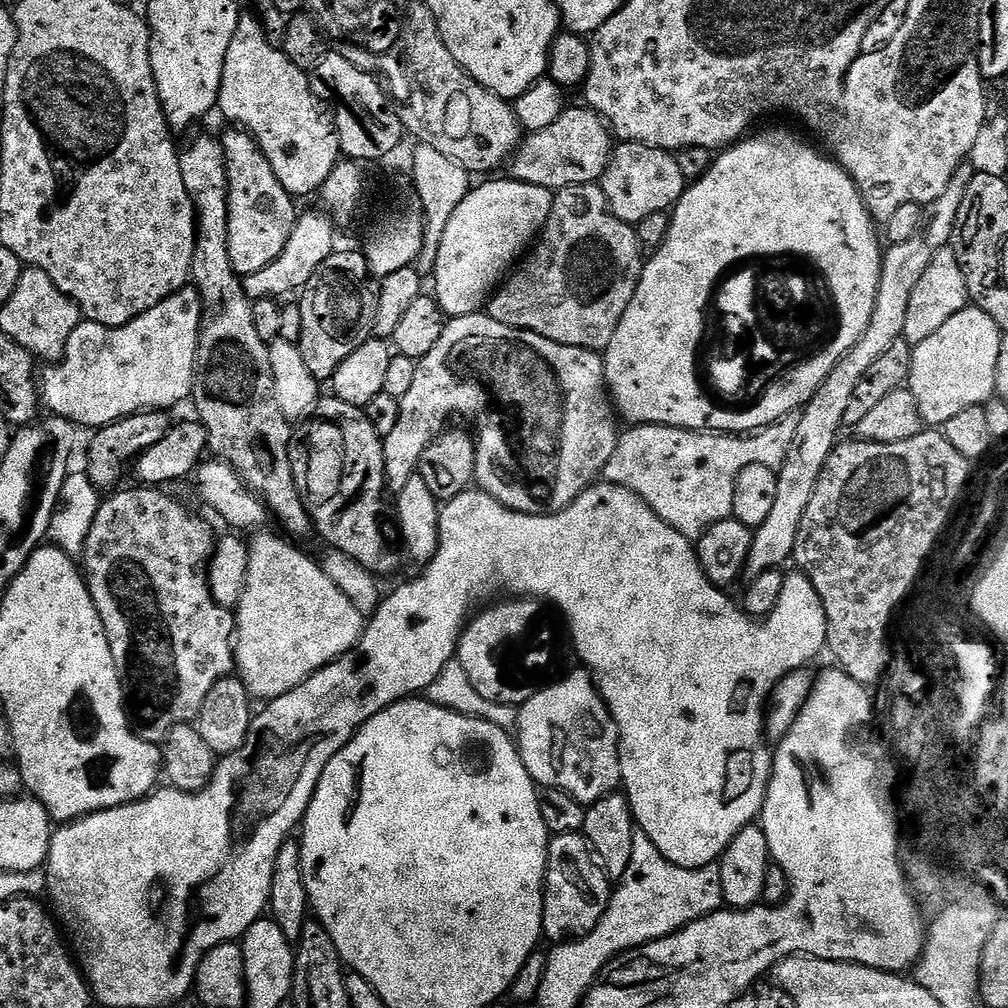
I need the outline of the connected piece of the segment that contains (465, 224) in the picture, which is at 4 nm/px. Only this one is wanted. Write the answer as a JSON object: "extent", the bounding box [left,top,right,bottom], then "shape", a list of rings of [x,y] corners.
{"extent":[434,178,554,317],"shape":[[[488,178],[485,184],[473,187],[466,194],[466,198],[462,202],[462,206],[458,206],[458,210],[454,210],[454,215],[450,217],[450,222],[446,225],[446,234],[442,234],[442,242],[438,246],[438,258],[434,262],[436,268],[436,289],[434,295],[436,301],[440,303],[440,309],[443,310],[445,317],[453,316],[475,316],[487,305],[491,295],[500,287],[502,281],[513,271],[514,265],[529,251],[530,245],[539,237],[540,231],[544,228],[546,218],[550,218],[550,206],[554,195],[553,189],[543,188],[542,186],[530,186],[526,182],[518,182],[511,178],[505,180],[492,180],[496,178]]]}

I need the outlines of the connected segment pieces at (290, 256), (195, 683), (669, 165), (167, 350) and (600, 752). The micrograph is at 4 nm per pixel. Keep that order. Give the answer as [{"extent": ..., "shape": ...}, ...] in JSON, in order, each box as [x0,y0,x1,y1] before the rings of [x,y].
[{"extent":[243,211,336,302],"shape":[[[319,211],[308,212],[299,217],[290,234],[290,242],[286,242],[286,250],[278,254],[278,258],[266,270],[258,270],[258,274],[243,277],[244,293],[248,299],[255,302],[269,298],[281,298],[287,292],[299,293],[310,282],[312,275],[326,262],[326,258],[332,255],[336,244],[336,232],[333,221],[327,215]]]},{"extent":[82,486,236,745],"shape":[[[135,486],[125,492],[116,490],[112,496],[101,503],[98,514],[94,518],[94,526],[90,528],[90,538],[86,538],[86,546],[82,553],[82,572],[90,590],[90,598],[102,618],[102,626],[106,630],[106,638],[110,642],[110,654],[114,654],[114,666],[118,666],[118,678],[122,682],[124,691],[124,706],[128,710],[128,722],[132,725],[133,732],[148,744],[163,745],[168,737],[168,731],[179,724],[191,725],[200,713],[202,702],[206,694],[214,690],[214,684],[233,675],[236,667],[236,617],[229,609],[224,608],[212,596],[212,588],[208,585],[208,565],[214,555],[217,533],[212,533],[212,528],[200,516],[195,516],[184,504],[179,504],[172,496],[167,496],[167,491],[156,486]]]},{"extent":[598,142,686,226],"shape":[[[620,142],[613,147],[610,162],[598,183],[610,211],[633,226],[640,224],[642,218],[650,218],[650,214],[667,213],[675,208],[686,187],[681,167],[669,149],[631,142]]]},{"extent":[38,286,206,430],"shape":[[[186,286],[166,298],[158,306],[146,310],[121,328],[107,328],[101,324],[82,322],[70,334],[64,359],[43,369],[38,380],[38,391],[43,407],[53,416],[71,420],[73,425],[91,430],[105,428],[116,420],[125,420],[145,410],[172,410],[175,404],[187,401],[196,382],[196,355],[200,345],[200,330],[206,309],[195,287]]]},{"extent":[515,671,621,806],"shape":[[[579,671],[569,676],[561,675],[553,684],[546,686],[546,690],[519,705],[515,731],[520,732],[518,747],[522,762],[540,788],[557,788],[570,794],[578,803],[591,806],[621,787],[620,735],[591,675],[587,671]]]}]

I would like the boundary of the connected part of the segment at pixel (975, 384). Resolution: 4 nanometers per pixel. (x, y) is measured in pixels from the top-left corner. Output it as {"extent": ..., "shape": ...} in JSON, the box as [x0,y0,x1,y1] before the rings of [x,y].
{"extent":[907,306,1002,426],"shape":[[[969,306],[954,314],[939,330],[915,345],[907,389],[925,425],[943,426],[970,406],[983,406],[996,396],[996,371],[1002,333],[981,308]]]}

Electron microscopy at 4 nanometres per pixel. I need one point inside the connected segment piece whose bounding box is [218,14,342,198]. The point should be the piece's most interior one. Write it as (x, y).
(263, 92)

